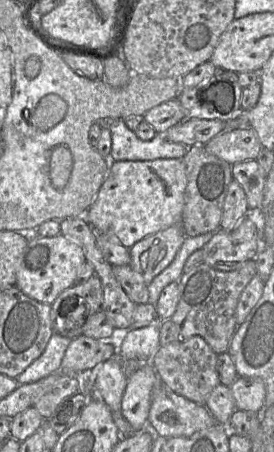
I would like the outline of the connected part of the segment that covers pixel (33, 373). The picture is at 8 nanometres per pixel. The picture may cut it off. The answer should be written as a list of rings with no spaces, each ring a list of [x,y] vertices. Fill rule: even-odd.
[[[53,333],[44,352],[16,378],[17,382],[34,383],[60,370],[64,354],[71,341],[72,339]]]

